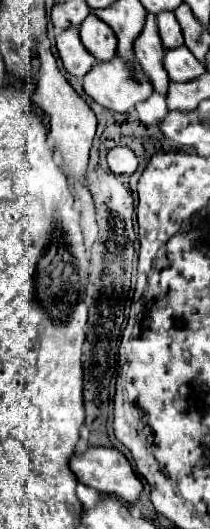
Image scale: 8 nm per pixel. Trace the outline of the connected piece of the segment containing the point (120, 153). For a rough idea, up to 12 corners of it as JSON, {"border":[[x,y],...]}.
{"border":[[116,146],[108,152],[114,174],[132,174],[138,158],[130,148]]}

